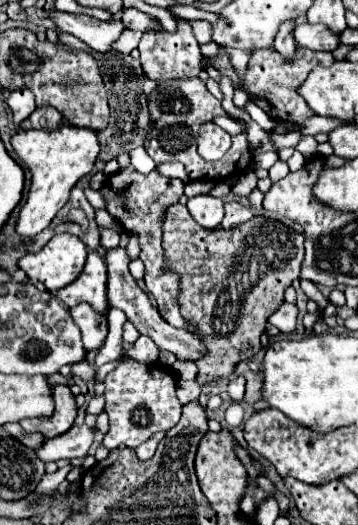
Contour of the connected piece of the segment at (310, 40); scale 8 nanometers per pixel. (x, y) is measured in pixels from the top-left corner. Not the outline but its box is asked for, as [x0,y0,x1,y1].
[293,24,339,50]

